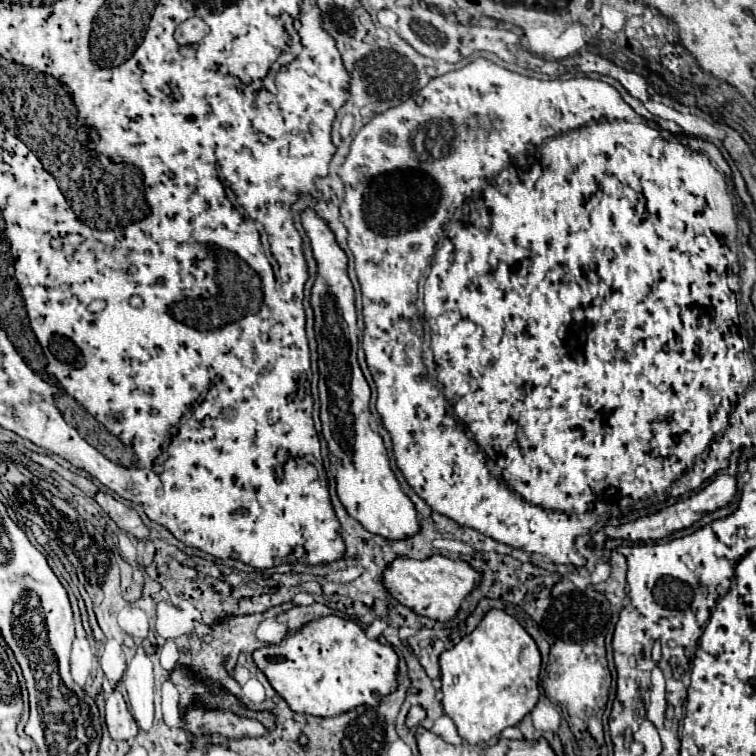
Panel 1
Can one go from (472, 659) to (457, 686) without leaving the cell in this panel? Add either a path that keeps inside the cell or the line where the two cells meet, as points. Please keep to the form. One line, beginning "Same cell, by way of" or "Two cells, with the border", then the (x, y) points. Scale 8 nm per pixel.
Same cell, by way of (469, 686)

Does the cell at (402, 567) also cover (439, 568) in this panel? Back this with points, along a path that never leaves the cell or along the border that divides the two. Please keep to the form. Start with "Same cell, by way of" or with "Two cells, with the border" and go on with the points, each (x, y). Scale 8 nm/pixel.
Same cell, by way of (420, 567)

